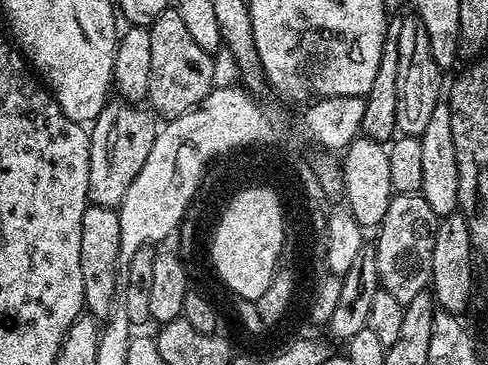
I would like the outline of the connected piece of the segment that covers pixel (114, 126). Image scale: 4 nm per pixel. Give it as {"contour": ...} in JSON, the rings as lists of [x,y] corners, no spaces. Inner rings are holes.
{"contour":[[[119,97],[113,98],[91,124],[88,197],[95,206],[119,208],[122,197],[126,197],[126,189],[130,189],[130,181],[138,177],[138,169],[142,169],[146,157],[150,157],[158,123],[155,123],[157,120],[151,110],[143,111],[140,107],[143,106],[129,105]]]}

